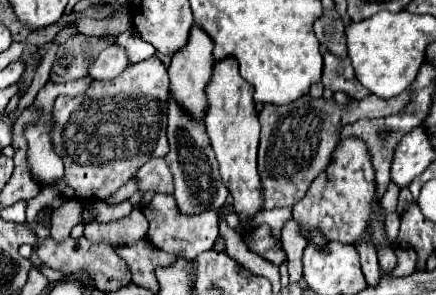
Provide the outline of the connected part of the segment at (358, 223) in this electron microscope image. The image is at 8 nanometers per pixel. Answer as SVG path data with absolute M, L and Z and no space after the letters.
M343 138L331 154L329 166L319 174L309 186L305 198L293 206L293 218L299 226L321 228L325 236L341 244L359 244L361 238L369 238L375 244L377 260L383 274L391 274L397 264L395 244L389 242L385 232L385 222L381 218L381 204L377 198L375 168L371 164L367 144L357 138Z

